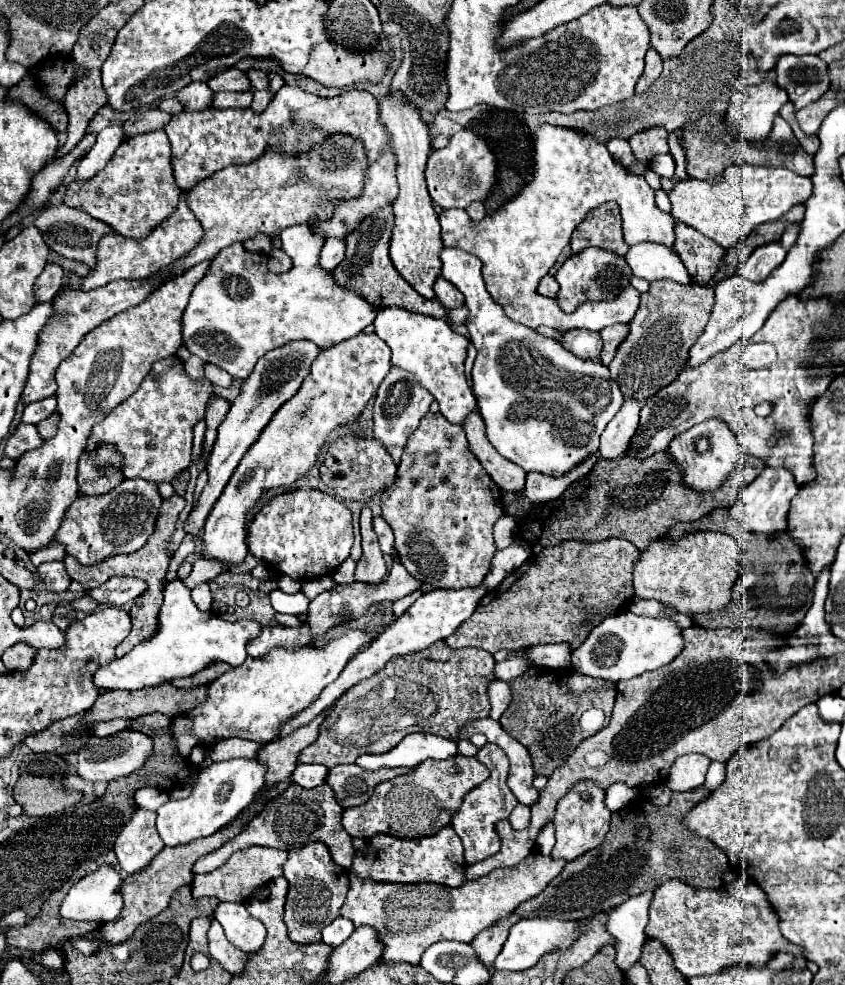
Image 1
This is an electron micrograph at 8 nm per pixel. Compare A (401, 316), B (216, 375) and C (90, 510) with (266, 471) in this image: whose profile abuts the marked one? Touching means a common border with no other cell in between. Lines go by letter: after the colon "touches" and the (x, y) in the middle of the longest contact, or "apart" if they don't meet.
A: touches (388, 346)
B: apart
C: apart

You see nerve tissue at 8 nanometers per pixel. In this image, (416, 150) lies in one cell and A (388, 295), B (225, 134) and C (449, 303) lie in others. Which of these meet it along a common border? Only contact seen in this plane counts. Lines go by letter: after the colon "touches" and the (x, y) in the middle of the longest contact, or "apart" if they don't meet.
A: touches (394, 266)
B: touches (390, 149)
C: touches (432, 285)

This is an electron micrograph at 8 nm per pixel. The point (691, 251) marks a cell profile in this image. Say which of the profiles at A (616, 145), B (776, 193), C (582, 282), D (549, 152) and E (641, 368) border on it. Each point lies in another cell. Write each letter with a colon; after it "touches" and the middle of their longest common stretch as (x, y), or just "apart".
A: apart
B: touches (700, 233)
C: apart
D: touches (674, 233)
E: touches (698, 283)

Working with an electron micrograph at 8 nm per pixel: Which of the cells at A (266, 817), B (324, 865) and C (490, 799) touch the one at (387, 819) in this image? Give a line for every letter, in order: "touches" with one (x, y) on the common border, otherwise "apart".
A: touches (343, 827)
B: apart
C: touches (472, 788)

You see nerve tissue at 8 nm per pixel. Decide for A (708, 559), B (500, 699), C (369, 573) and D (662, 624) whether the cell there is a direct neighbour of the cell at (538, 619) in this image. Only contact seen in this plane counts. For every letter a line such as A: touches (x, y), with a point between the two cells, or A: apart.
A: touches (632, 575)
B: apart
C: apart
D: touches (586, 636)

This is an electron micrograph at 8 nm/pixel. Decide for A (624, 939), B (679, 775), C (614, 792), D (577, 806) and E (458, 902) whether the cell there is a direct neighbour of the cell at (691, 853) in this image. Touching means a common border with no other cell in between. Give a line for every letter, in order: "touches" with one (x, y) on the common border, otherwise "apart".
A: touches (630, 897)
B: touches (688, 790)
C: touches (626, 806)
D: touches (596, 846)
E: touches (543, 889)

